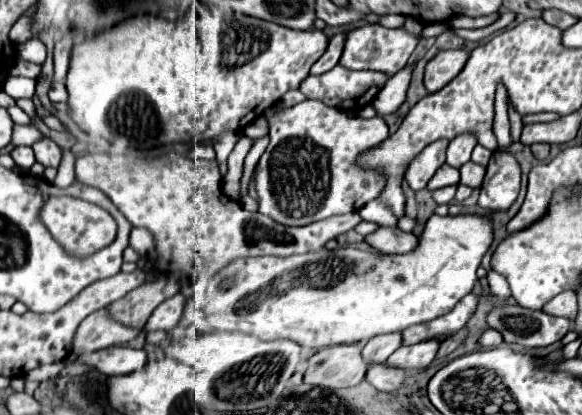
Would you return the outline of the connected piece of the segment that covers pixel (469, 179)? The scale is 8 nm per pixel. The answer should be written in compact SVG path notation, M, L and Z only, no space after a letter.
M473 161L465 163L460 169L460 184L479 188L485 176L485 168L481 164L475 164Z

